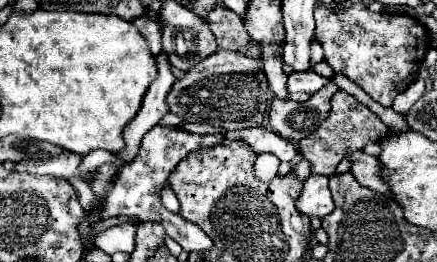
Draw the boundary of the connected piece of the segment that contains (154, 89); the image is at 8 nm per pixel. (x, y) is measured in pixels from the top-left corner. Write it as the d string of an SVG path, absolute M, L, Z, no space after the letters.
M161 49L161 53L155 59L157 59L155 67L159 69L159 77L149 85L147 93L143 95L143 105L141 105L139 113L131 119L131 125L127 125L127 129L123 129L123 141L125 141L123 153L115 153L121 159L121 165L135 159L143 135L151 127L155 127L159 123L159 119L167 113L165 97L171 91L175 77L171 73L171 63L169 63L165 49Z

